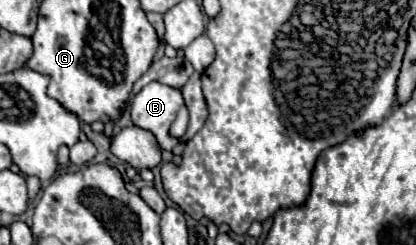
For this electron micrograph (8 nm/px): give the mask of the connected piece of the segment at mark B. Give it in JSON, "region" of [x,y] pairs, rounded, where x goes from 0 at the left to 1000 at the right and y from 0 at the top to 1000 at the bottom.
{"region":[[[361,335],[313,408],[317,498],[341,531],[365,539],[389,612],[413,612],[428,588],[428,563],[404,547],[438,424],[433,367],[385,335]]]}

